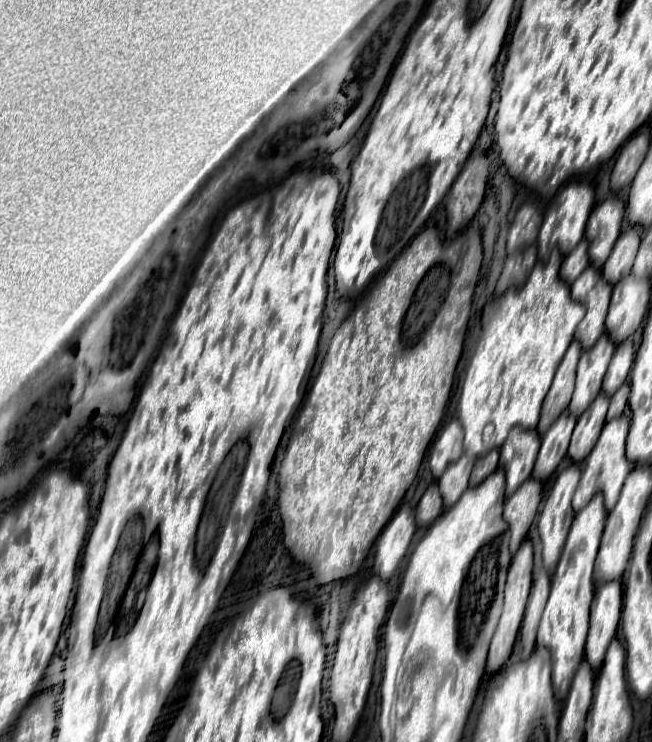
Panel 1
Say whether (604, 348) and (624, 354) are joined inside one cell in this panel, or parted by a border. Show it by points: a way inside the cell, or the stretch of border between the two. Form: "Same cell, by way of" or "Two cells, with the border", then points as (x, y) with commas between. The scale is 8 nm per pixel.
Two cells, with the border (601, 391), (602, 382), (606, 370), (608, 369), (610, 360), (614, 355), (614, 350), (616, 350), (617, 345)

